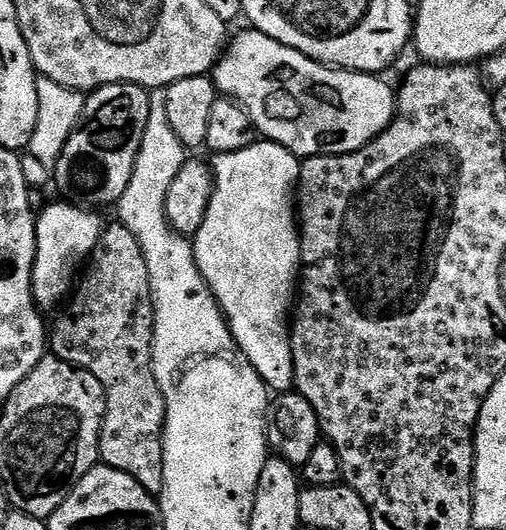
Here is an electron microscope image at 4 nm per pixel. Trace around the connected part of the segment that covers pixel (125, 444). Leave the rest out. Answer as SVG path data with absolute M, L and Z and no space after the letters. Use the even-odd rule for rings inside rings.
M113 222L104 227L97 246L90 254L89 263L62 312L63 317L56 322L55 328L53 324L49 332L50 351L58 360L93 374L93 378L97 378L105 390L107 413L99 439L100 461L106 467L129 474L129 478L136 480L146 492L162 493L165 482L163 428L167 424L167 407L151 365L155 345L155 307L151 297L149 266L145 266L141 243L137 242L132 231L127 230L125 225Z

